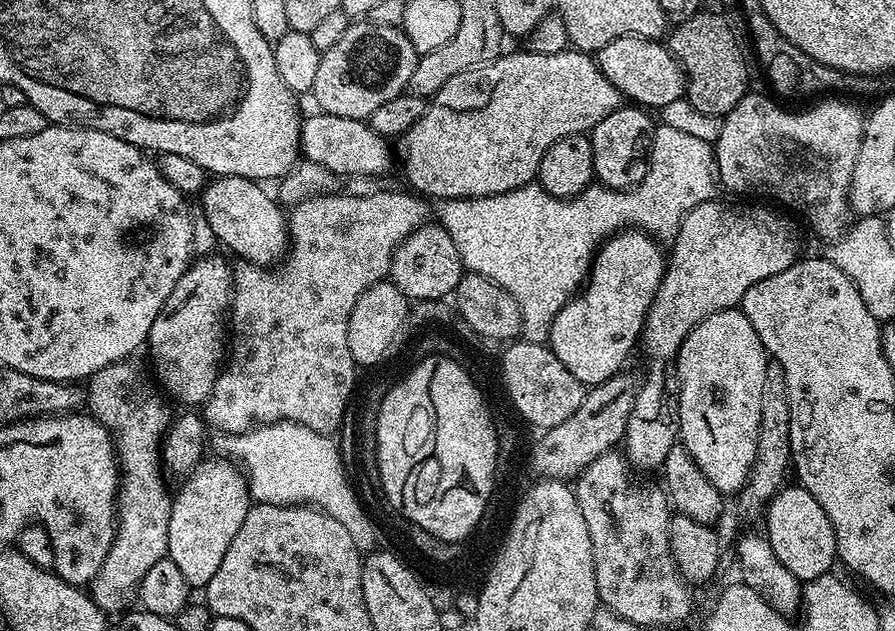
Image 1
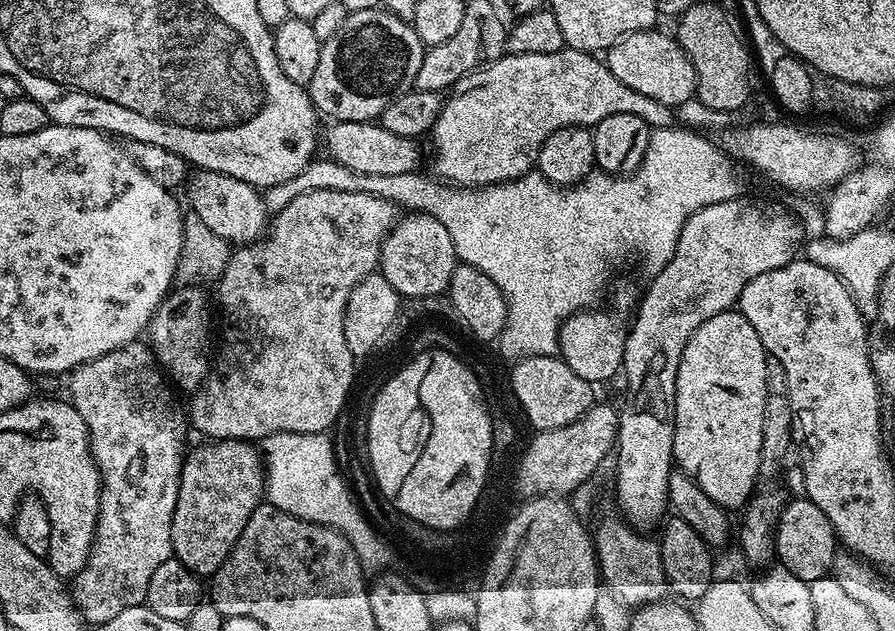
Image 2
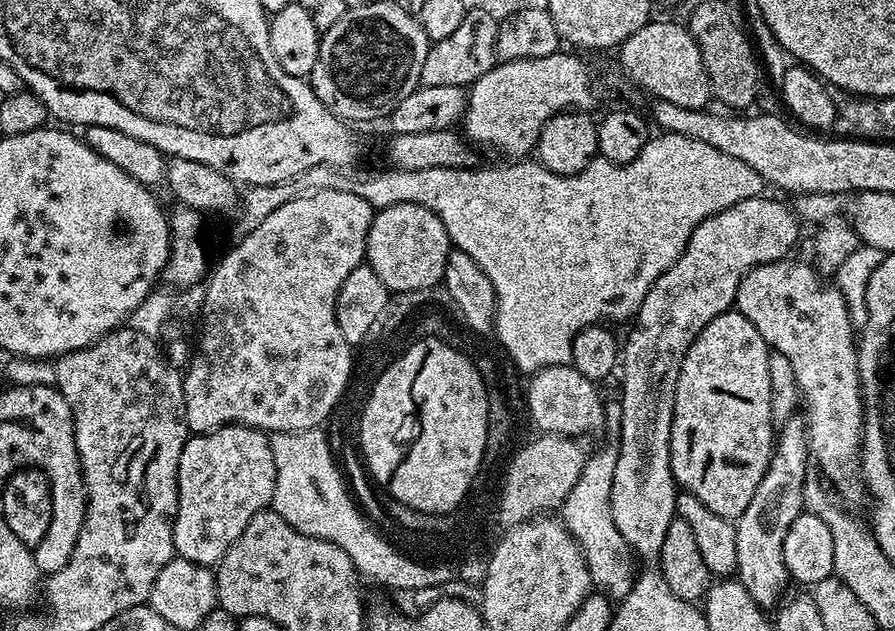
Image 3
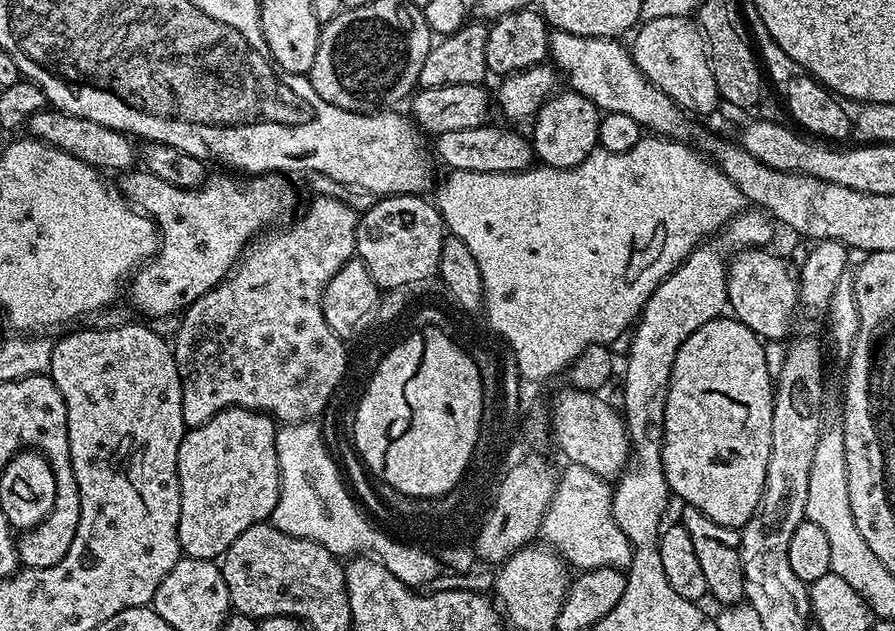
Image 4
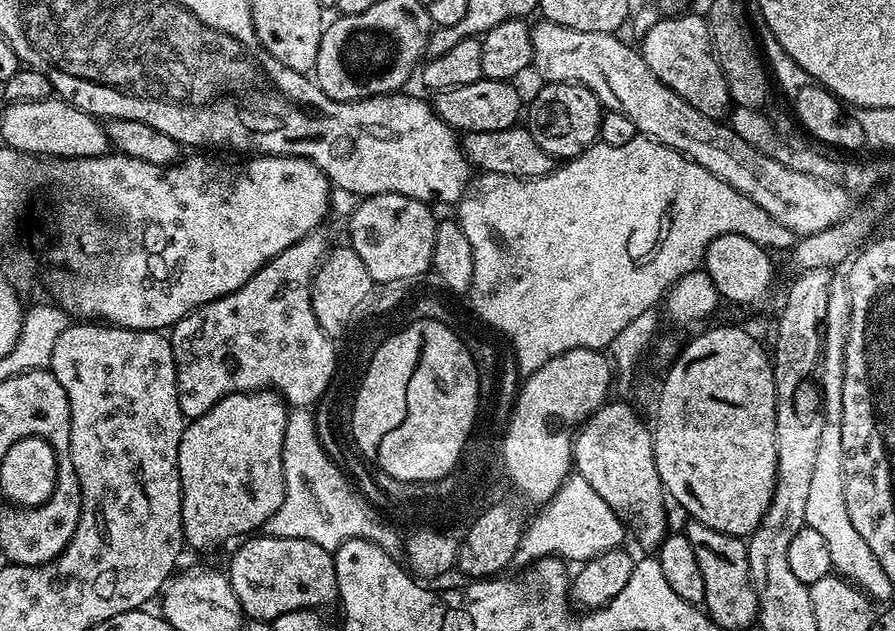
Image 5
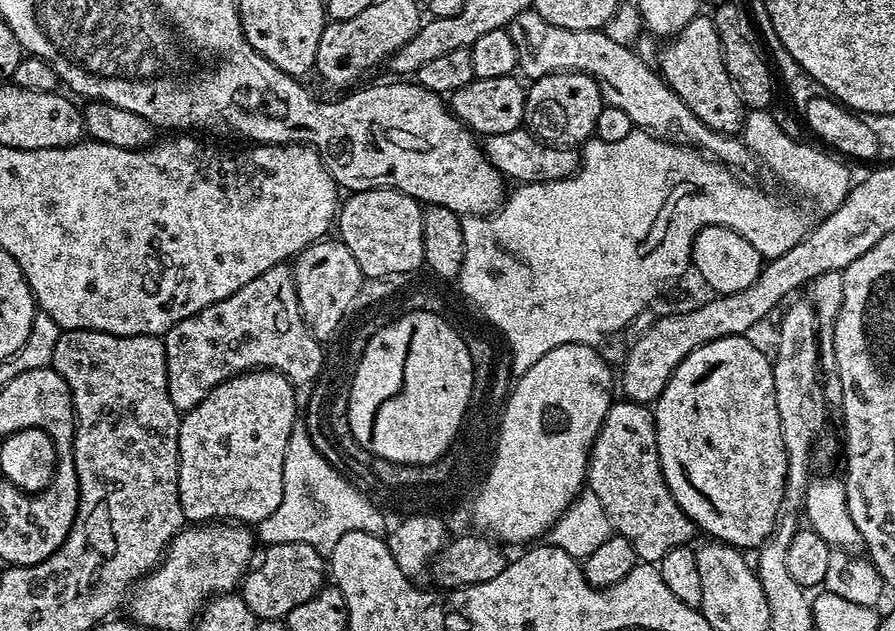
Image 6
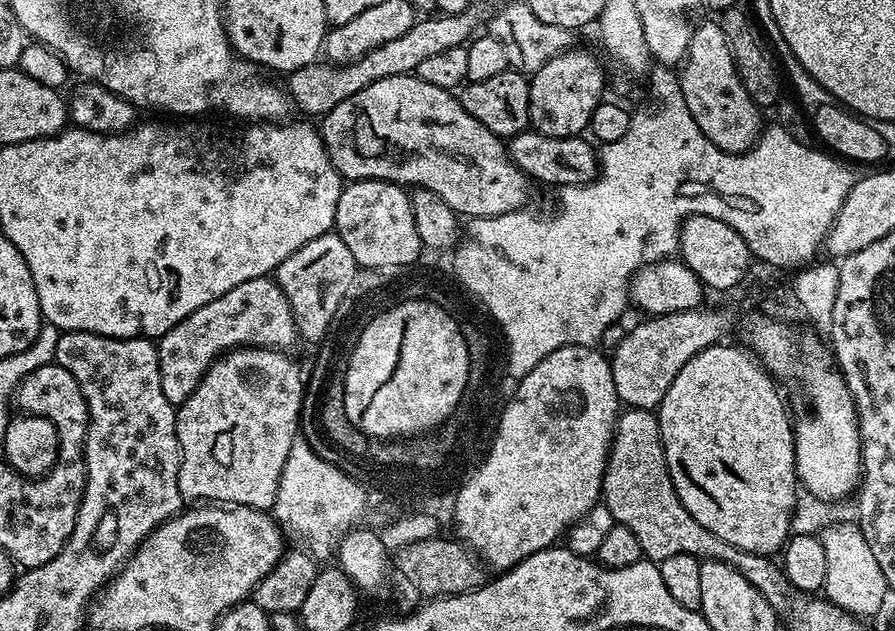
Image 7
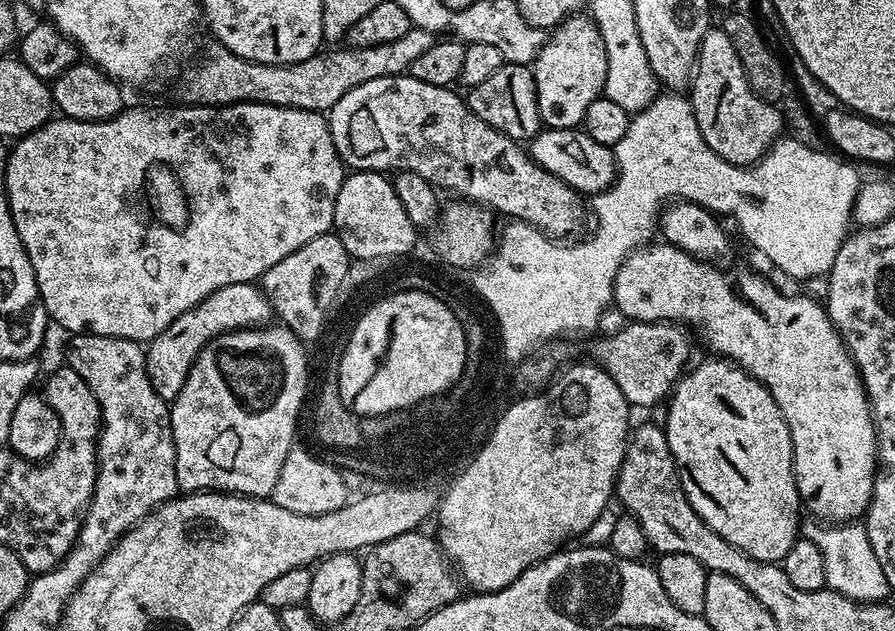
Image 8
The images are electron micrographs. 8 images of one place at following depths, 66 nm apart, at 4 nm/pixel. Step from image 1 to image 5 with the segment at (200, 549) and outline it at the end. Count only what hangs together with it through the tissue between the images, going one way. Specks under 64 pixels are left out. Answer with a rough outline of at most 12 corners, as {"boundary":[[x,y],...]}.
{"boundary":[[232,392],[178,446],[189,549],[282,506],[289,405]]}

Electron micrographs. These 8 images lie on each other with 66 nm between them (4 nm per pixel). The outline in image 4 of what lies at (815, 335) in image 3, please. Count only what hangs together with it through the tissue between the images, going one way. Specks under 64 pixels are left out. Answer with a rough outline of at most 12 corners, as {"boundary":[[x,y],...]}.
{"boundary":[[764,248],[728,260],[731,315],[764,340],[789,335],[795,271]]}

